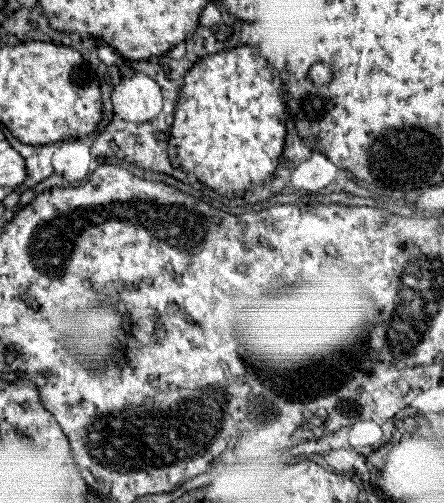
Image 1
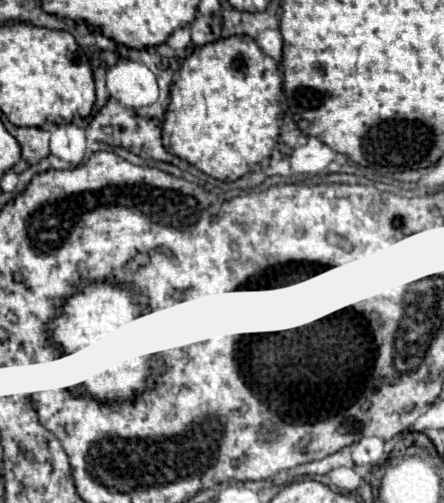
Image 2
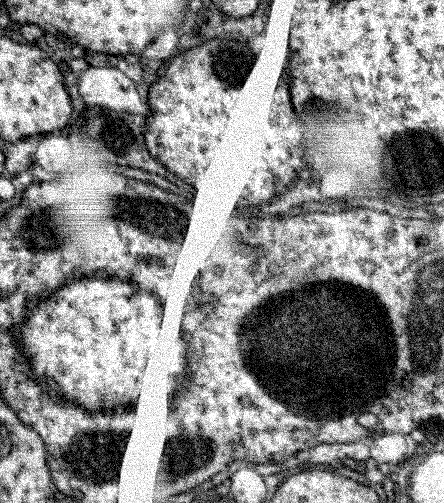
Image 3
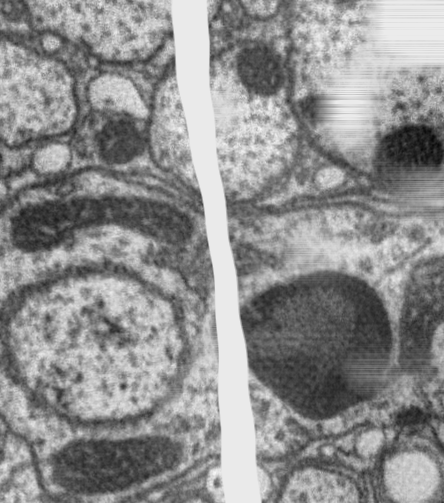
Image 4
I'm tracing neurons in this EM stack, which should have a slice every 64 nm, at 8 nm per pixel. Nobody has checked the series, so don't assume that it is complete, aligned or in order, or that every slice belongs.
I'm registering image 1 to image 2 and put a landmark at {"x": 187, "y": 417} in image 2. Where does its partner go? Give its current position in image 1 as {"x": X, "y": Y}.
{"x": 183, "y": 400}

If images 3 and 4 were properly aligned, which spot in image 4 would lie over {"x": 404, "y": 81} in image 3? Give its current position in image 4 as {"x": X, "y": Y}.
{"x": 412, "y": 76}

